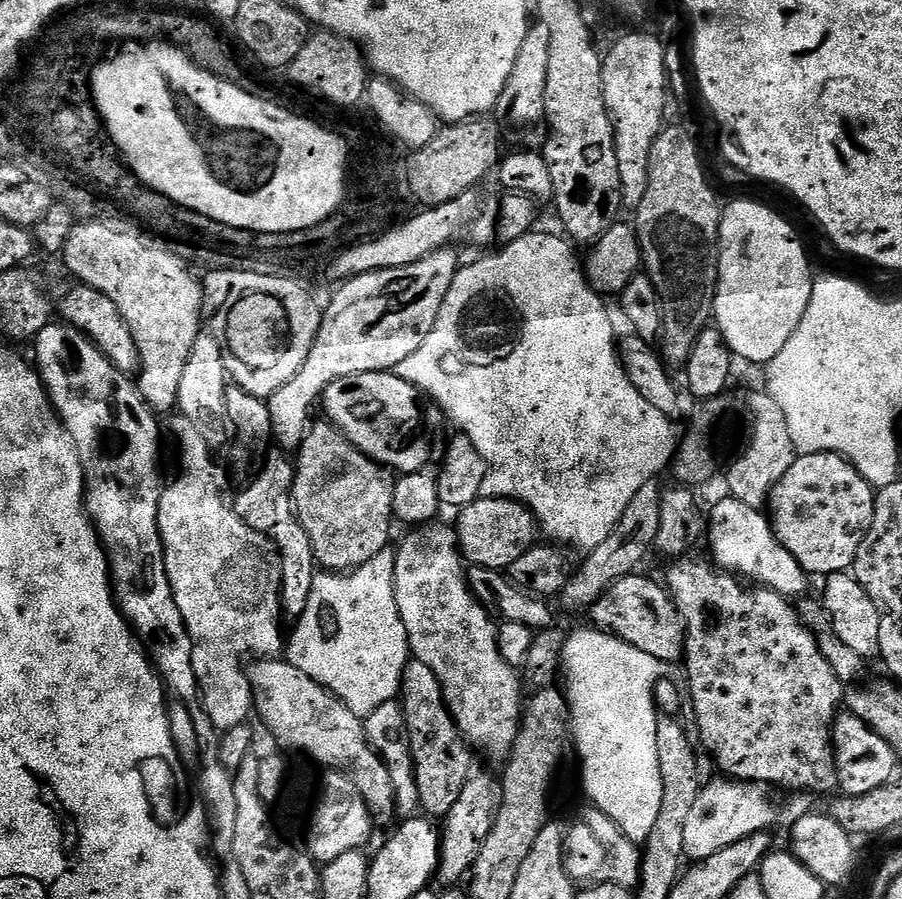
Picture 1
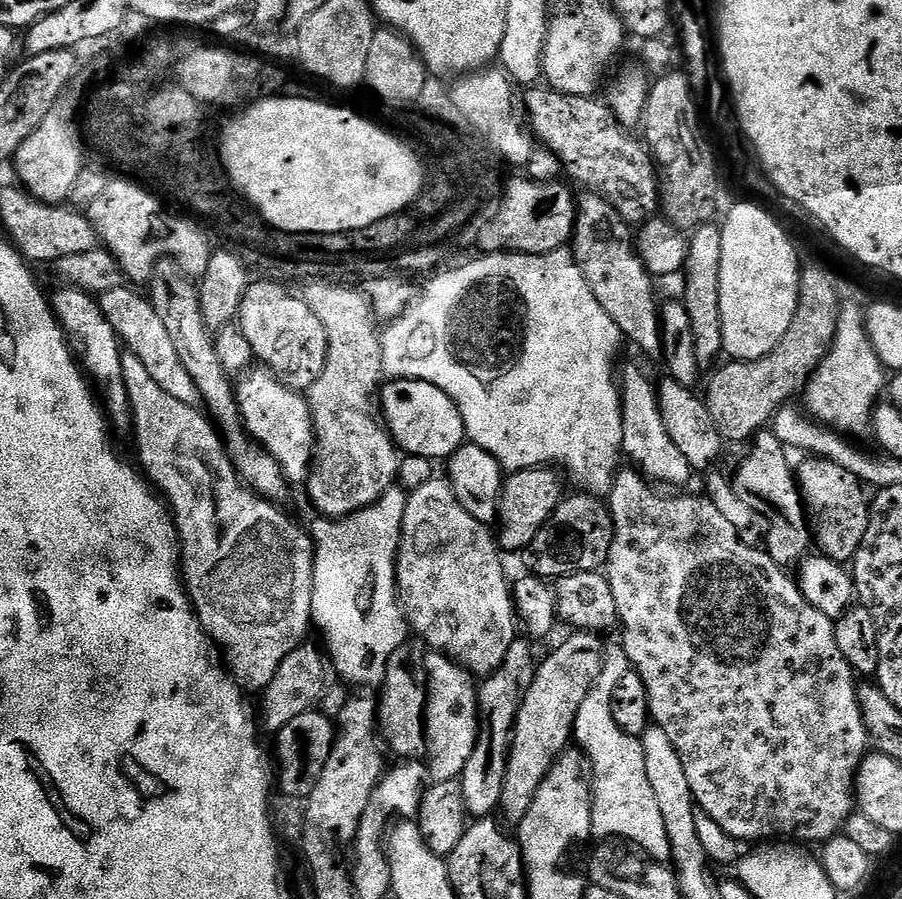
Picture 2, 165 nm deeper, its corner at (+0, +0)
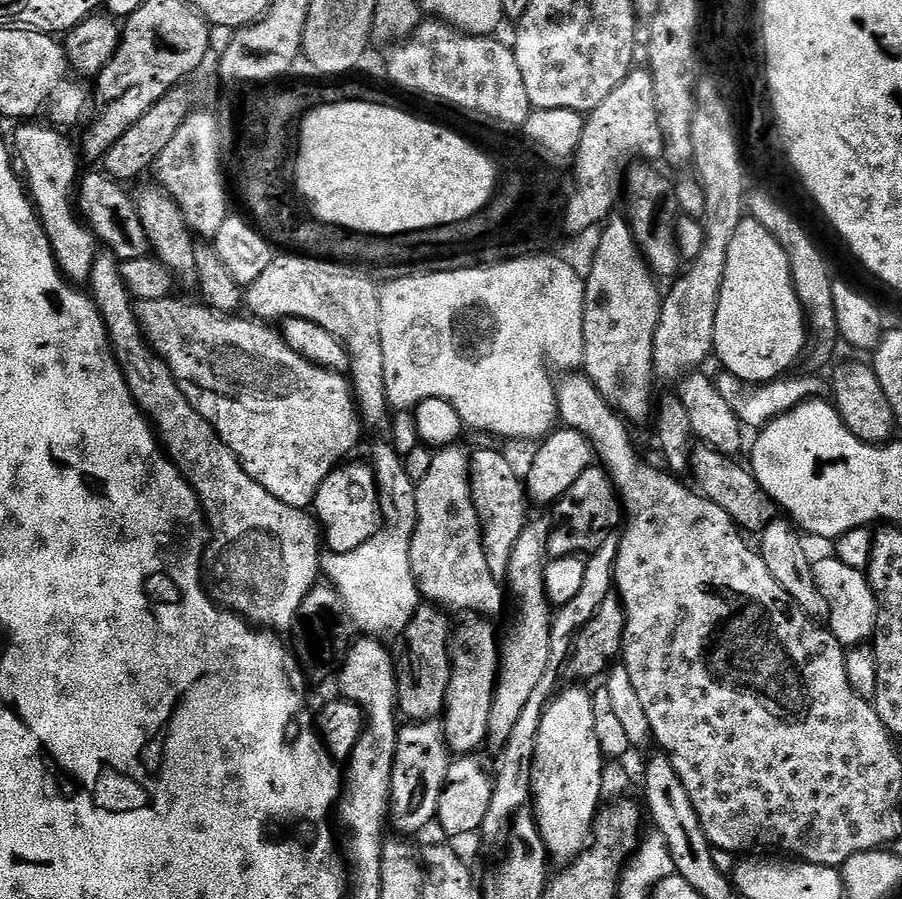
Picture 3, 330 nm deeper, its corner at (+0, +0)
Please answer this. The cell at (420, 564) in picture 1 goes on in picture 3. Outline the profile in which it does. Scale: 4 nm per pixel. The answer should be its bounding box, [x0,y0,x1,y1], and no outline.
[410,446,505,618]

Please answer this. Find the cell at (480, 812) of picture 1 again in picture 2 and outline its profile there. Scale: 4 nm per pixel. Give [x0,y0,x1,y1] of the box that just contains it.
[458,638,536,818]

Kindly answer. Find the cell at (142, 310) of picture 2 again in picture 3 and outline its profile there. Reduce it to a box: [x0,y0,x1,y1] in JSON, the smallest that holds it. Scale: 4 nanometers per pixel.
[136,295,362,509]

